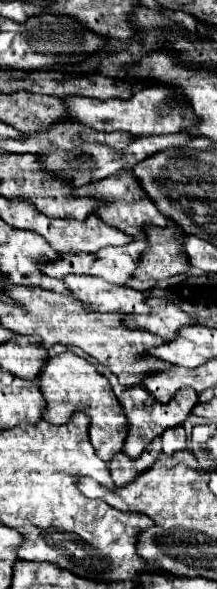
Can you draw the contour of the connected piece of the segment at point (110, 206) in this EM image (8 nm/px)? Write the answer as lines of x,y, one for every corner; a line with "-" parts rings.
121,172
117,176
109,176
109,178
103,178
99,182
91,182
91,184
85,184
81,188
75,188
75,194
77,196
99,196
99,208
97,208
97,216
123,230
125,234
133,236
135,240
143,240
143,228
145,226
159,226
159,228
165,228
169,224
169,220
155,208
153,200
147,196
147,192
143,192
141,184
139,184
139,178
133,176
133,172

